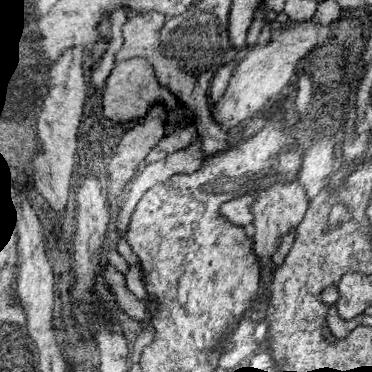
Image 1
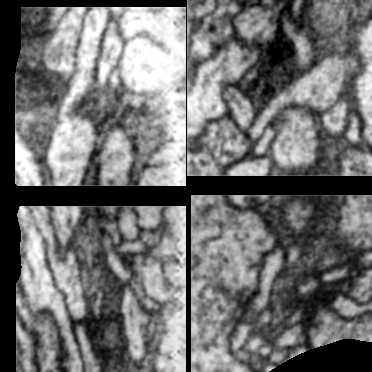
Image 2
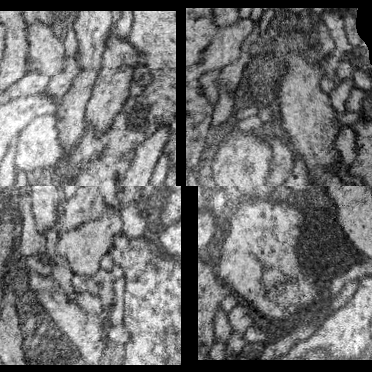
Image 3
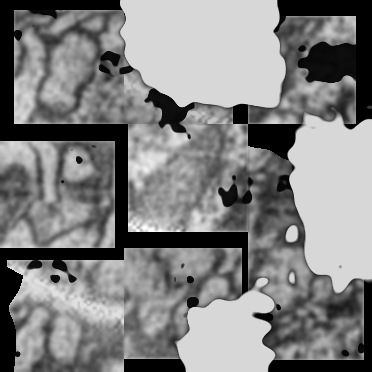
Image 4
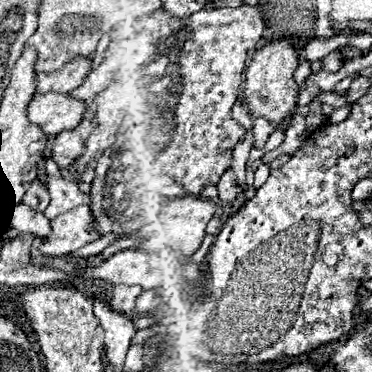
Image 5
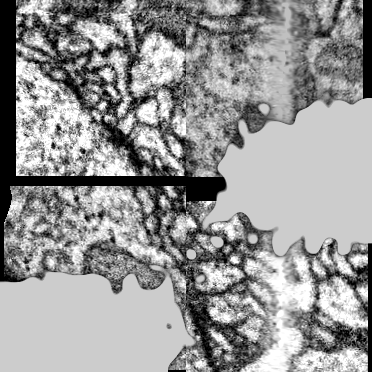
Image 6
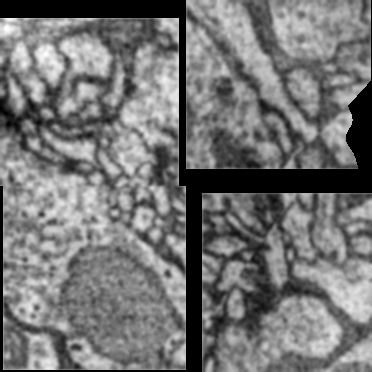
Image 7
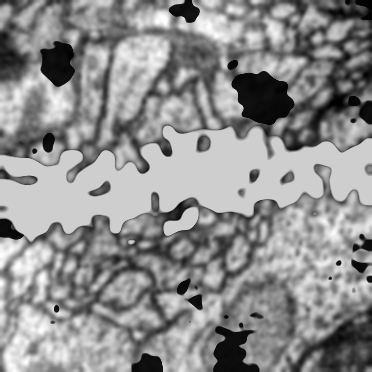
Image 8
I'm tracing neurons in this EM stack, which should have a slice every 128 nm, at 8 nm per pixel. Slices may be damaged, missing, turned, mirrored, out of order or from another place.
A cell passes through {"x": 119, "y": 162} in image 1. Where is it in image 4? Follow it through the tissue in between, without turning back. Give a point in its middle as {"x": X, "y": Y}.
{"x": 71, "y": 61}

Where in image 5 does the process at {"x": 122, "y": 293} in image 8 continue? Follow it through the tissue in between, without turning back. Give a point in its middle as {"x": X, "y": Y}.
{"x": 187, "y": 217}

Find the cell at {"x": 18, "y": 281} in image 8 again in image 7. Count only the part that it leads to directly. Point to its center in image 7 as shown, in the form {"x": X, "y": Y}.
{"x": 297, "y": 222}

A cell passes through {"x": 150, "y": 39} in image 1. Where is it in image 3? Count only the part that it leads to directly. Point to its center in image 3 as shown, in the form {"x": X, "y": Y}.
{"x": 49, "y": 53}

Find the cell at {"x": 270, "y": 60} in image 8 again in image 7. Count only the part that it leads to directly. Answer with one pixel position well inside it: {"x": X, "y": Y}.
{"x": 89, "y": 57}

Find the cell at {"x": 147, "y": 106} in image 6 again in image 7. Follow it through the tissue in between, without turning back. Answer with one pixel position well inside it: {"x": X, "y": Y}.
{"x": 110, "y": 170}

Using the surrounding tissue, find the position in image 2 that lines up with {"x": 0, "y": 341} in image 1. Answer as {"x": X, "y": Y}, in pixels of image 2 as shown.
{"x": 40, "y": 329}

